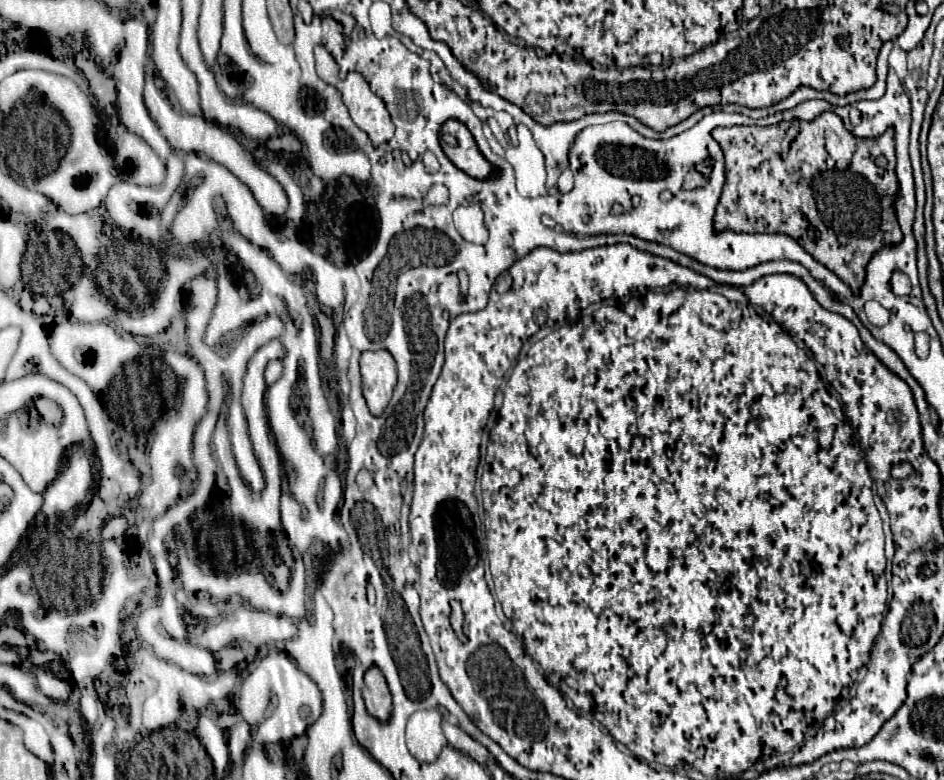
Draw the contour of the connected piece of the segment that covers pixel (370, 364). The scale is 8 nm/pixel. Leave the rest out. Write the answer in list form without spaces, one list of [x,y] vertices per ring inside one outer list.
[[[367,350],[361,354],[361,378],[367,406],[379,416],[391,400],[397,382],[395,358],[387,350]]]

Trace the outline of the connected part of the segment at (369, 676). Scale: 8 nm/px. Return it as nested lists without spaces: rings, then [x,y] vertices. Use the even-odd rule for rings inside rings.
[[[371,666],[365,672],[365,690],[363,690],[363,700],[367,704],[367,710],[379,718],[387,720],[391,712],[391,692],[387,686],[387,680],[383,672],[377,666]]]

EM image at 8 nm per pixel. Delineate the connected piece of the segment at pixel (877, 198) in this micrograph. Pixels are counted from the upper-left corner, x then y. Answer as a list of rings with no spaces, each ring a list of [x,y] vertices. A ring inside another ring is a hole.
[[[823,112],[813,122],[781,122],[777,126],[729,126],[715,128],[713,138],[725,154],[725,186],[715,214],[715,230],[735,232],[781,232],[795,238],[817,262],[833,270],[851,290],[859,292],[865,266],[875,250],[901,240],[895,212],[891,210],[897,192],[893,128],[877,138],[855,138],[843,128],[835,112]],[[809,224],[815,224],[817,238],[809,238]]]

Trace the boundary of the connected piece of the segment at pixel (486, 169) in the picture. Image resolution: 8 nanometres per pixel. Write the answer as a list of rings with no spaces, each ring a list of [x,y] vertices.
[[[447,120],[439,140],[447,158],[465,174],[477,180],[489,180],[497,174],[497,168],[479,152],[473,134],[459,120]]]

